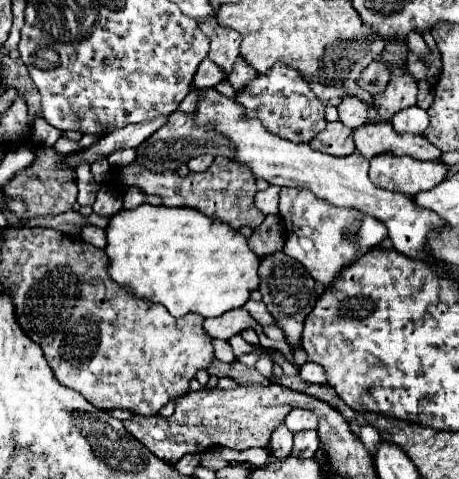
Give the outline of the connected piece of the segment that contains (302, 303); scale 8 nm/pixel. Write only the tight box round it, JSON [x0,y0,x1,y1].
[258,251,318,347]

